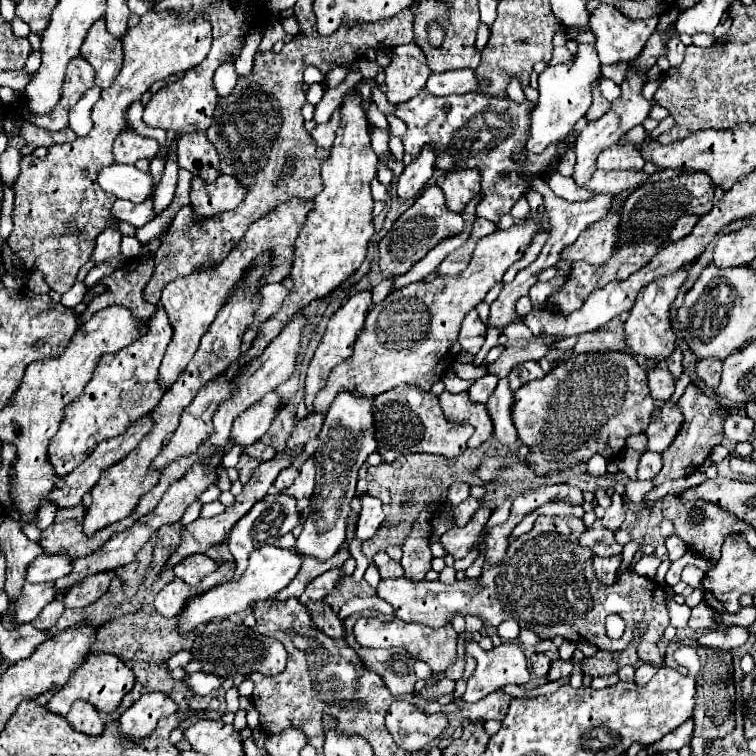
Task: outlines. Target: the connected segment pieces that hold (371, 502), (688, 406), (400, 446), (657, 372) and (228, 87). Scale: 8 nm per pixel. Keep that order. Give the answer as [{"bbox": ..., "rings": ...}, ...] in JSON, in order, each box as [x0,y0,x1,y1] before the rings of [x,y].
[{"bbox":[356,495,384,541],"rings":[[[364,495],[364,497],[360,497],[360,501],[362,501],[362,511],[360,511],[360,517],[356,523],[356,537],[366,541],[382,525],[384,509],[382,509],[382,501],[376,497]]]},{"bbox":[654,383,724,485],"rings":[[[690,383],[686,387],[686,391],[678,399],[678,403],[684,413],[684,429],[680,429],[680,437],[676,437],[672,447],[668,447],[668,451],[662,453],[664,467],[658,473],[658,477],[654,479],[654,485],[662,485],[668,479],[680,479],[680,477],[694,473],[710,457],[712,449],[716,445],[720,445],[724,439],[724,417],[722,417],[724,405],[722,403],[718,403],[716,399],[702,393],[694,383]]]},{"bbox":[376,385,472,461],"rings":[[[400,385],[376,397],[376,451],[384,457],[384,461],[394,461],[396,457],[408,453],[456,457],[466,451],[466,441],[470,437],[472,427],[448,421],[442,413],[438,397],[430,391],[416,389],[414,385]]]},{"bbox":[648,367,674,401],"rings":[[[654,367],[648,371],[648,387],[652,397],[660,401],[668,401],[674,393],[674,377],[664,367]]]},{"bbox":[212,61,238,97],"rings":[[[226,61],[224,65],[220,65],[220,67],[216,69],[214,79],[212,79],[212,85],[214,85],[214,89],[218,91],[218,95],[224,97],[224,95],[228,95],[228,93],[234,89],[236,79],[238,79],[238,75],[236,75],[236,69],[234,69],[232,61]]]}]

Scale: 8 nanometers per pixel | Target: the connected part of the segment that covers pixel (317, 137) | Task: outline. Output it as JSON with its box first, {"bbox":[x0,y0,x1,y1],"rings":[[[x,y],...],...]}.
{"bbox":[310,111,340,149],"rings":[[[334,111],[332,119],[324,125],[318,125],[310,135],[314,137],[314,141],[324,147],[324,149],[330,149],[332,143],[334,143],[334,137],[336,137],[336,129],[340,127],[340,111]]]}

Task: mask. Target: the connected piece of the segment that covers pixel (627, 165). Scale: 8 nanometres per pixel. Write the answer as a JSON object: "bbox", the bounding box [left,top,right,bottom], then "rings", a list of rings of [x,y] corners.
{"bbox":[596,145,644,171],"rings":[[[610,145],[604,149],[596,161],[596,169],[616,171],[616,169],[642,169],[644,159],[640,153],[640,145]]]}

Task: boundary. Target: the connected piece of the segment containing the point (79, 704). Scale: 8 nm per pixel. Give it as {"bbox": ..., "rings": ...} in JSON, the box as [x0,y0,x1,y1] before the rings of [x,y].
{"bbox":[66,701,104,735],"rings":[[[76,701],[66,715],[66,721],[72,729],[84,733],[84,735],[100,735],[104,731],[104,721],[100,713],[88,705],[86,701]]]}

